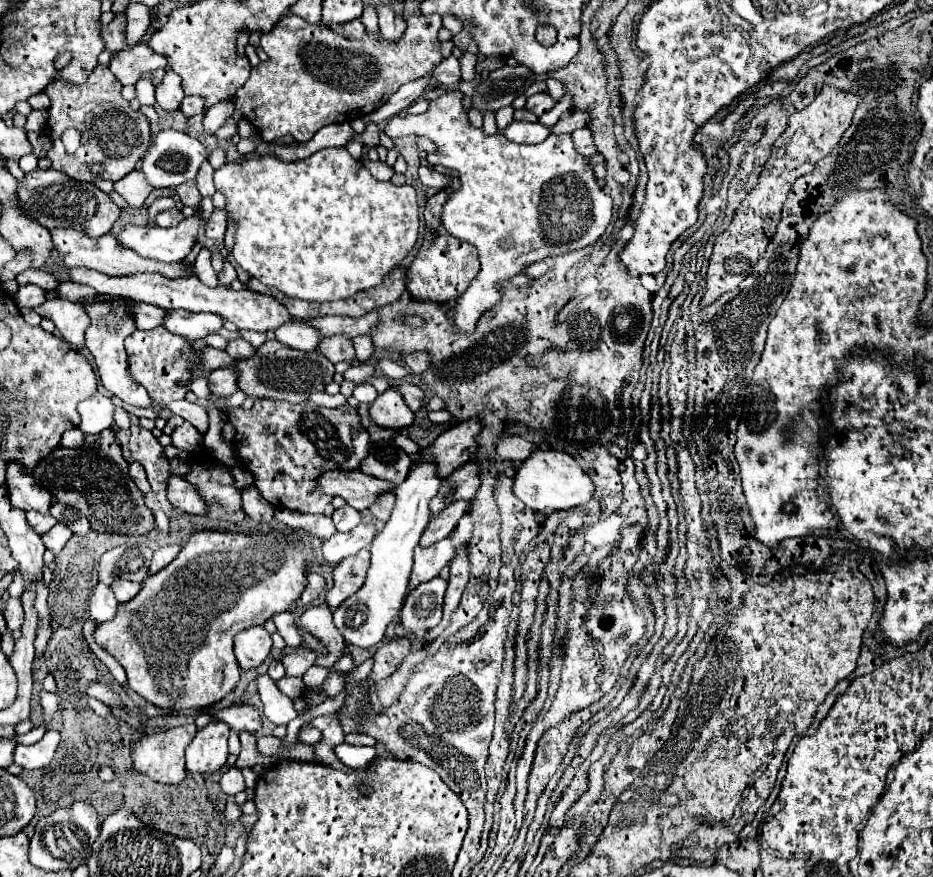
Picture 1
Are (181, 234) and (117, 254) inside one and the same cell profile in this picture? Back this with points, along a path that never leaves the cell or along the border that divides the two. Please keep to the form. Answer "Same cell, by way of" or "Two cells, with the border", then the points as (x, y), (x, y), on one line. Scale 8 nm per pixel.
Two cells, with the border (115, 236), (121, 244), (133, 249), (142, 257), (169, 264), (183, 261)

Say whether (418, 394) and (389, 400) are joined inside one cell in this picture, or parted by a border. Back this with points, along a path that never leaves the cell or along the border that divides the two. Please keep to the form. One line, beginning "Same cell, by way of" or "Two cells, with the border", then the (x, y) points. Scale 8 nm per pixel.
Two cells, with the border (394, 384), (395, 388), (402, 394), (402, 399), (406, 402), (406, 405), (415, 412)

